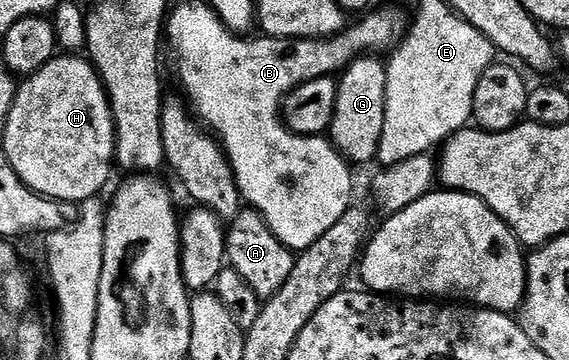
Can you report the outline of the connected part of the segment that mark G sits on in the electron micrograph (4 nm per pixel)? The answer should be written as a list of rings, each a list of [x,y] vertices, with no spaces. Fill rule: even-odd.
[[[366,54],[352,60],[342,69],[343,80],[338,81],[337,106],[335,117],[329,129],[329,139],[340,154],[352,165],[367,164],[374,161],[379,154],[379,143],[381,142],[381,130],[385,130],[385,98],[387,97],[387,65],[374,55]]]

